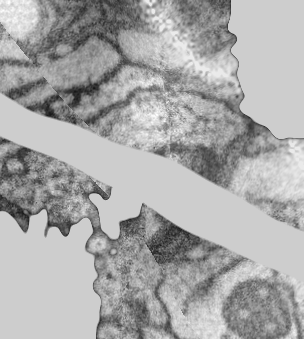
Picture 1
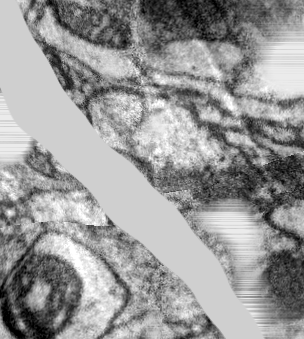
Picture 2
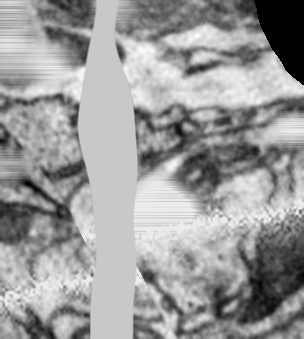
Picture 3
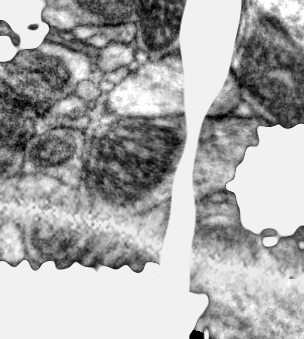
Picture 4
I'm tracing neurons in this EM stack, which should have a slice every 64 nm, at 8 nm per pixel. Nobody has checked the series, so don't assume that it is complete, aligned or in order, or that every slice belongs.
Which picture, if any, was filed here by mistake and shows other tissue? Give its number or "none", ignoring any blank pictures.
4

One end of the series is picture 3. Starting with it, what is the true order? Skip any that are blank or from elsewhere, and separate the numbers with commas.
3, 2, 1

